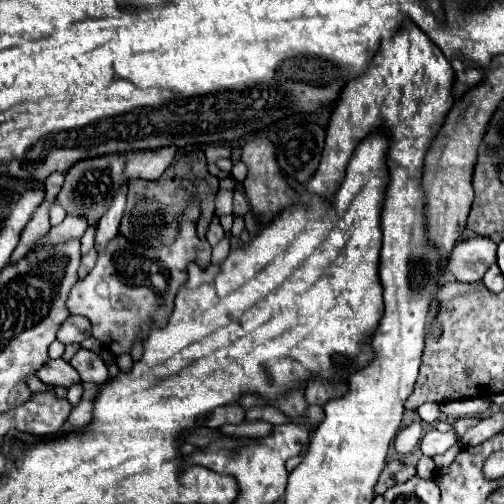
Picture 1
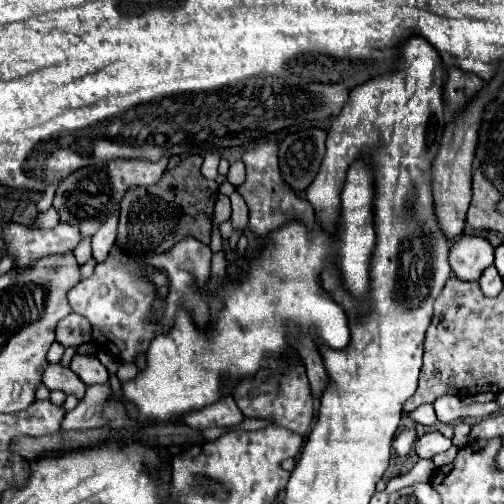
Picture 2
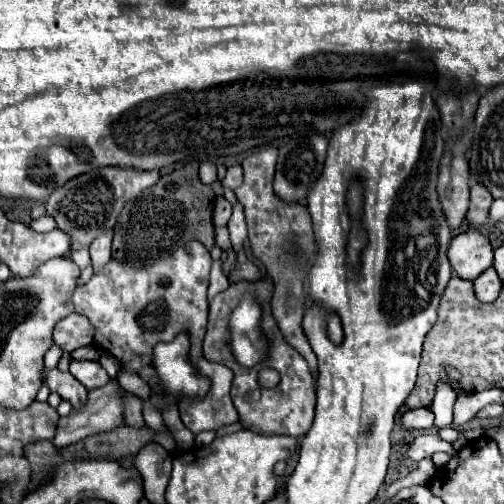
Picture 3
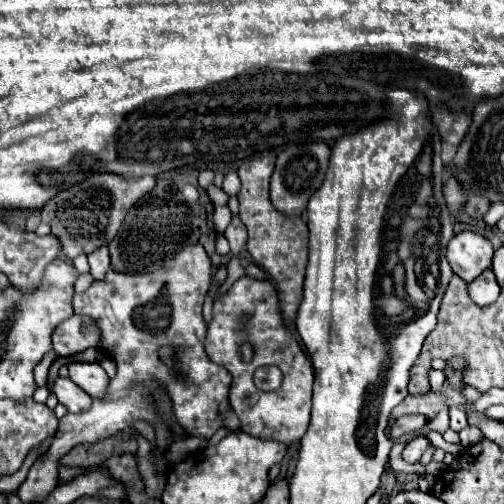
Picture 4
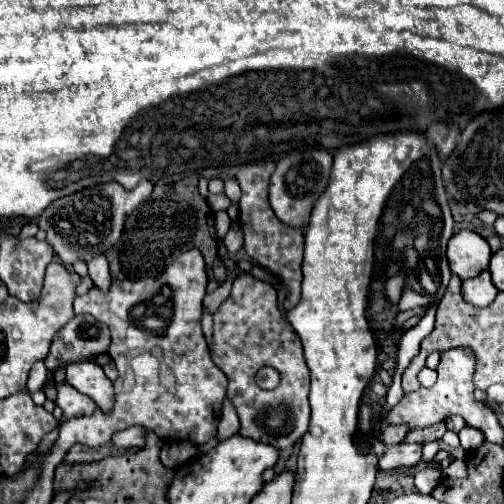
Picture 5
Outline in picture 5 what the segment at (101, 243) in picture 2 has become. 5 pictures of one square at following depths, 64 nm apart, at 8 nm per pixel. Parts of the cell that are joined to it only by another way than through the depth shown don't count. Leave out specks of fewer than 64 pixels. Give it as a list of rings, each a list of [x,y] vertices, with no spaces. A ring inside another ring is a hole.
[[[104,254],[96,256],[94,260],[88,262],[90,278],[94,280],[94,286],[100,286],[100,290],[108,290],[110,284],[110,272],[108,272],[108,260]]]

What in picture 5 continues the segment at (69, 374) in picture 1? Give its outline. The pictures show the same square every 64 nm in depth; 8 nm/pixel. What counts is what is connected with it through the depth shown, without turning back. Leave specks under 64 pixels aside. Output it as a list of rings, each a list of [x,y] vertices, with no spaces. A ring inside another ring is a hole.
[[[62,382],[58,386],[58,398],[56,398],[56,404],[64,410],[64,416],[61,417],[59,424],[68,420],[68,418],[74,418],[74,416],[88,416],[94,412],[96,404],[92,398],[80,394],[74,386],[70,386],[68,382]]]

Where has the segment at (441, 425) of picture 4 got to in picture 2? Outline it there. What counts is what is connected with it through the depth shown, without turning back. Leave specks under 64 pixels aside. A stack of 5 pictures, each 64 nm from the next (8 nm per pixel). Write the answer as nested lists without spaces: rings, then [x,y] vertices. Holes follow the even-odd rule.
[[[444,396],[434,402],[434,409],[438,412],[438,420],[444,424],[454,424],[464,418],[486,418],[492,412],[496,412],[500,406],[496,402],[472,402],[472,404],[462,404],[460,398],[454,396]]]

